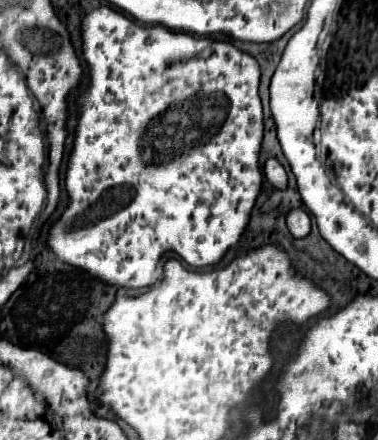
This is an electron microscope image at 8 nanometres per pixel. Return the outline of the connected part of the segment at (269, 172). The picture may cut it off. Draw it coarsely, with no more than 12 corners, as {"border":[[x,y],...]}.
{"border":[[275,158],[265,164],[265,178],[277,190],[287,188],[287,172]]}

